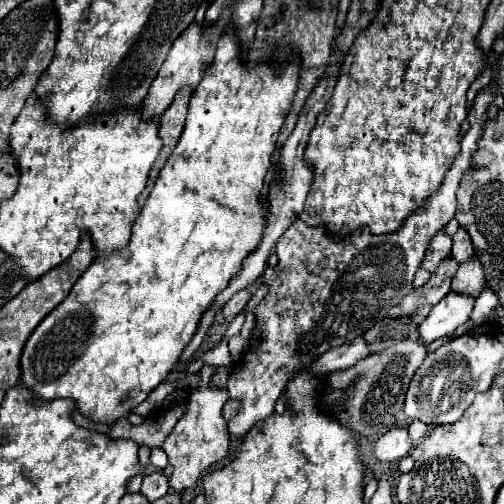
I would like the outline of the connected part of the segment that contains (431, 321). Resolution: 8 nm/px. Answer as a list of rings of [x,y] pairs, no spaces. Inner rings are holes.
[[[449,292],[443,298],[443,302],[439,302],[435,310],[431,310],[431,314],[419,326],[423,344],[429,344],[441,336],[455,332],[455,328],[459,328],[461,324],[469,320],[473,306],[475,306],[475,298],[457,294],[457,292]]]

